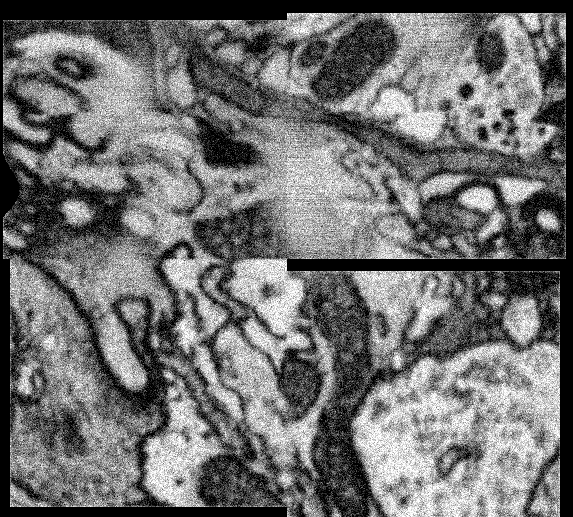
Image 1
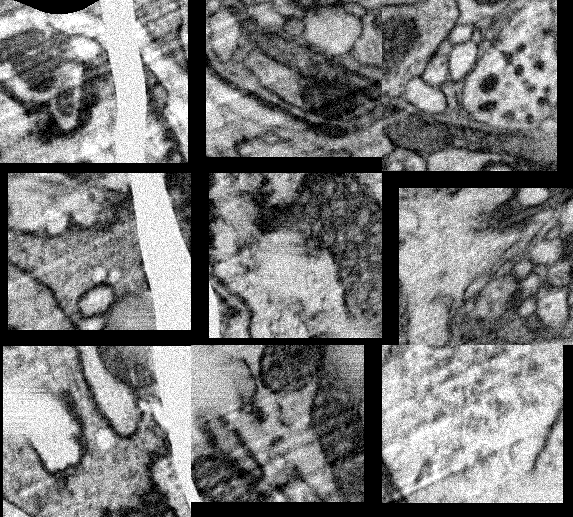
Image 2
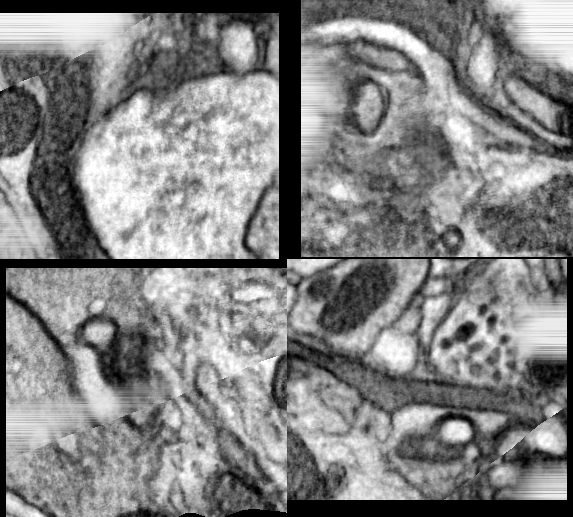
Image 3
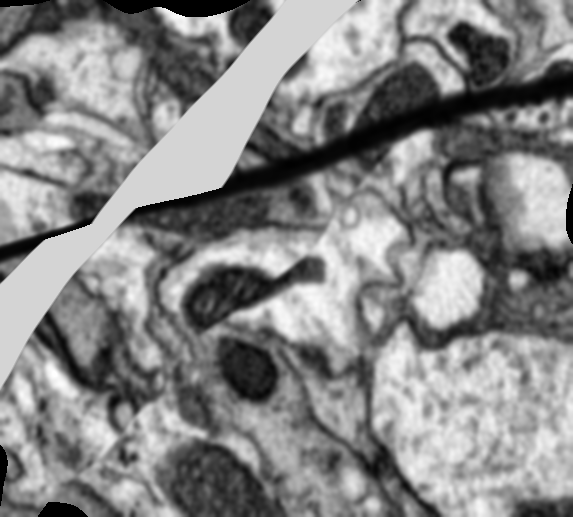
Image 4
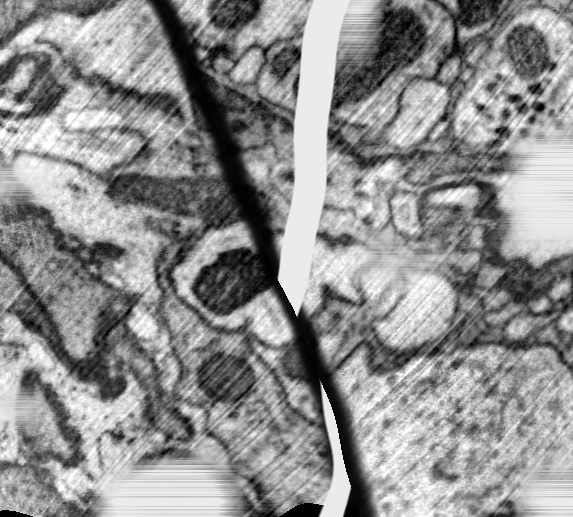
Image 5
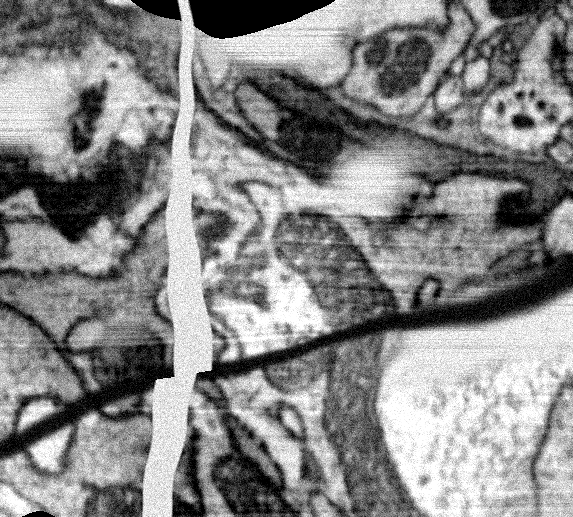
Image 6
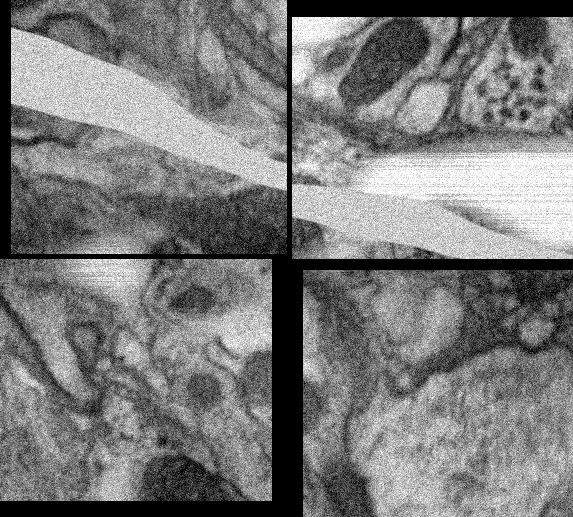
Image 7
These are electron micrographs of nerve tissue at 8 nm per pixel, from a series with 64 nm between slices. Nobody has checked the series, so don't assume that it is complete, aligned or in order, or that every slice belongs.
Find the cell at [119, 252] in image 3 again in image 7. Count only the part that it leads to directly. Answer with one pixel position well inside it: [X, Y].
[527, 438]

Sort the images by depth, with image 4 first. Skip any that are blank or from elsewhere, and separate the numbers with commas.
4, 5, 7, 1, 3, 2, 6

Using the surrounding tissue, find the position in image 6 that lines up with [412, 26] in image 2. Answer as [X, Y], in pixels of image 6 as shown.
[429, 44]

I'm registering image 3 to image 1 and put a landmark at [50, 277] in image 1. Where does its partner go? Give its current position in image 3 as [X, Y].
[18, 302]

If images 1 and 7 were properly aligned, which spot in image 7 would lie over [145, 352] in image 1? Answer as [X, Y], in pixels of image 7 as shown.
[97, 373]

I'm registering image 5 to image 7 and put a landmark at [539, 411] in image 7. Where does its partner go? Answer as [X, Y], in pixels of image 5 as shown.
[532, 389]

